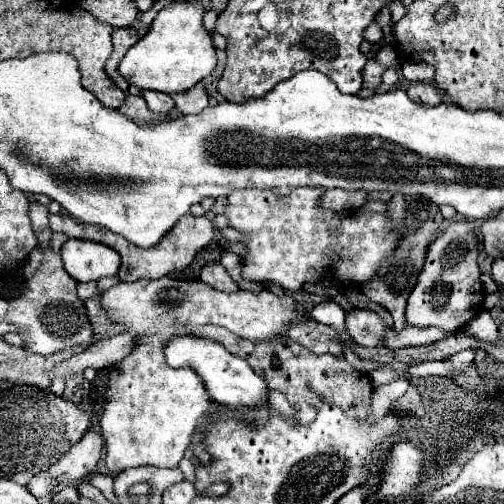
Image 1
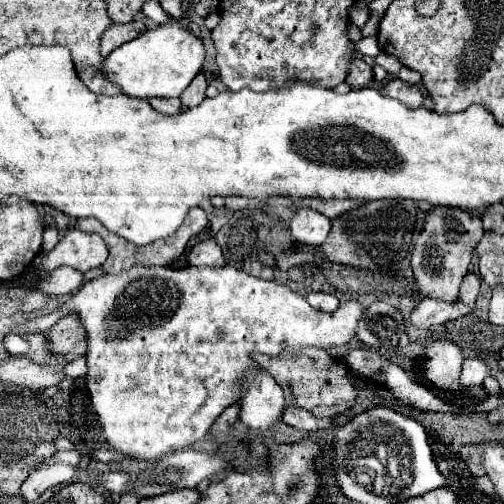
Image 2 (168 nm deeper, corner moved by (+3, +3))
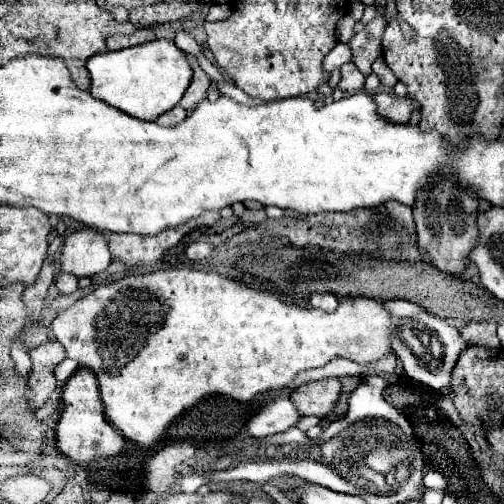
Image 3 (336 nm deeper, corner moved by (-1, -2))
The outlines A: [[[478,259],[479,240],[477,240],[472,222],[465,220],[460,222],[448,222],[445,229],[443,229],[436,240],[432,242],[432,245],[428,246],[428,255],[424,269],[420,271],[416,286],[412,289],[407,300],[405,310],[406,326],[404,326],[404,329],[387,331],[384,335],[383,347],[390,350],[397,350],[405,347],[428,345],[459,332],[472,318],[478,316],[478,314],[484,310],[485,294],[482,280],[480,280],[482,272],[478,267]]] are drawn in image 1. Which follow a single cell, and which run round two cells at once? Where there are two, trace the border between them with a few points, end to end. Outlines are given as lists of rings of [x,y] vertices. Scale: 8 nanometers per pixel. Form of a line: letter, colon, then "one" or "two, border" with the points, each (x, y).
A: two, border (406, 323), (419, 328), (432, 326), (449, 334)

